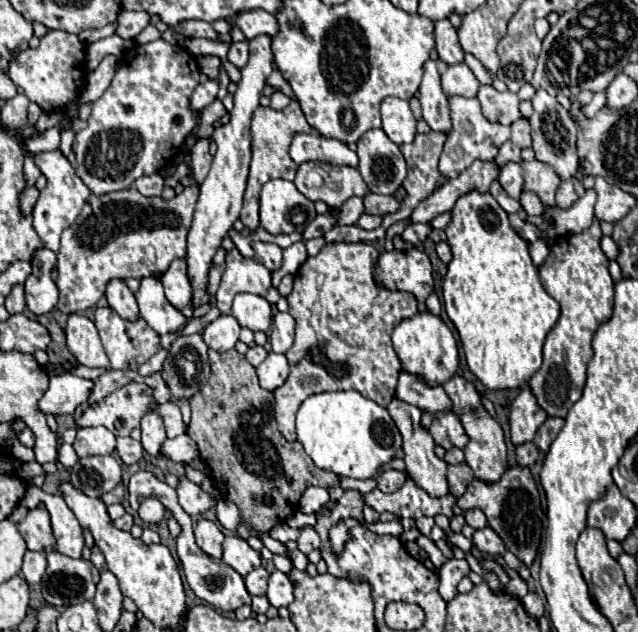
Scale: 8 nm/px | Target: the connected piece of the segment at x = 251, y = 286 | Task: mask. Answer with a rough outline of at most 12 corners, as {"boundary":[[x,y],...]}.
{"boundary":[[227,251],[216,292],[222,315],[241,291],[267,295],[269,269]]}

